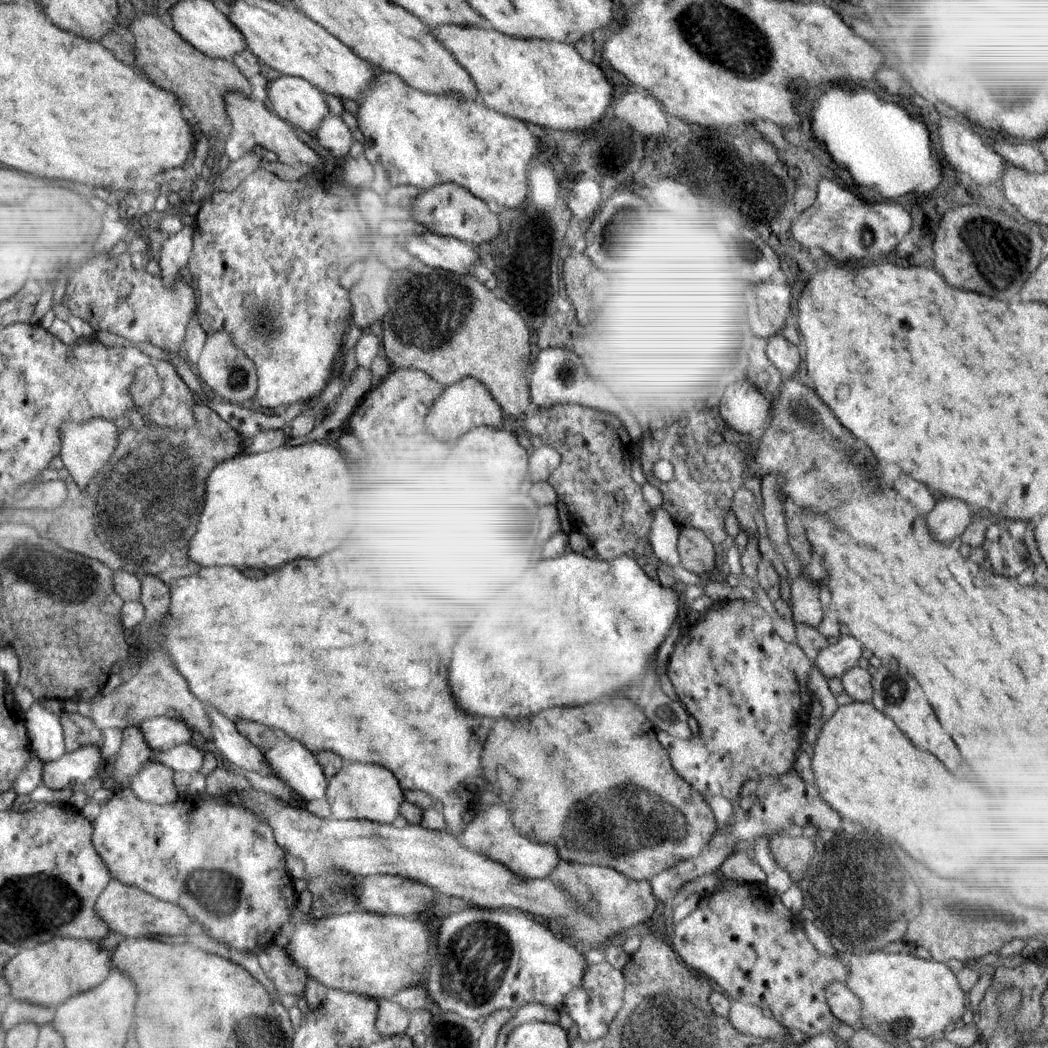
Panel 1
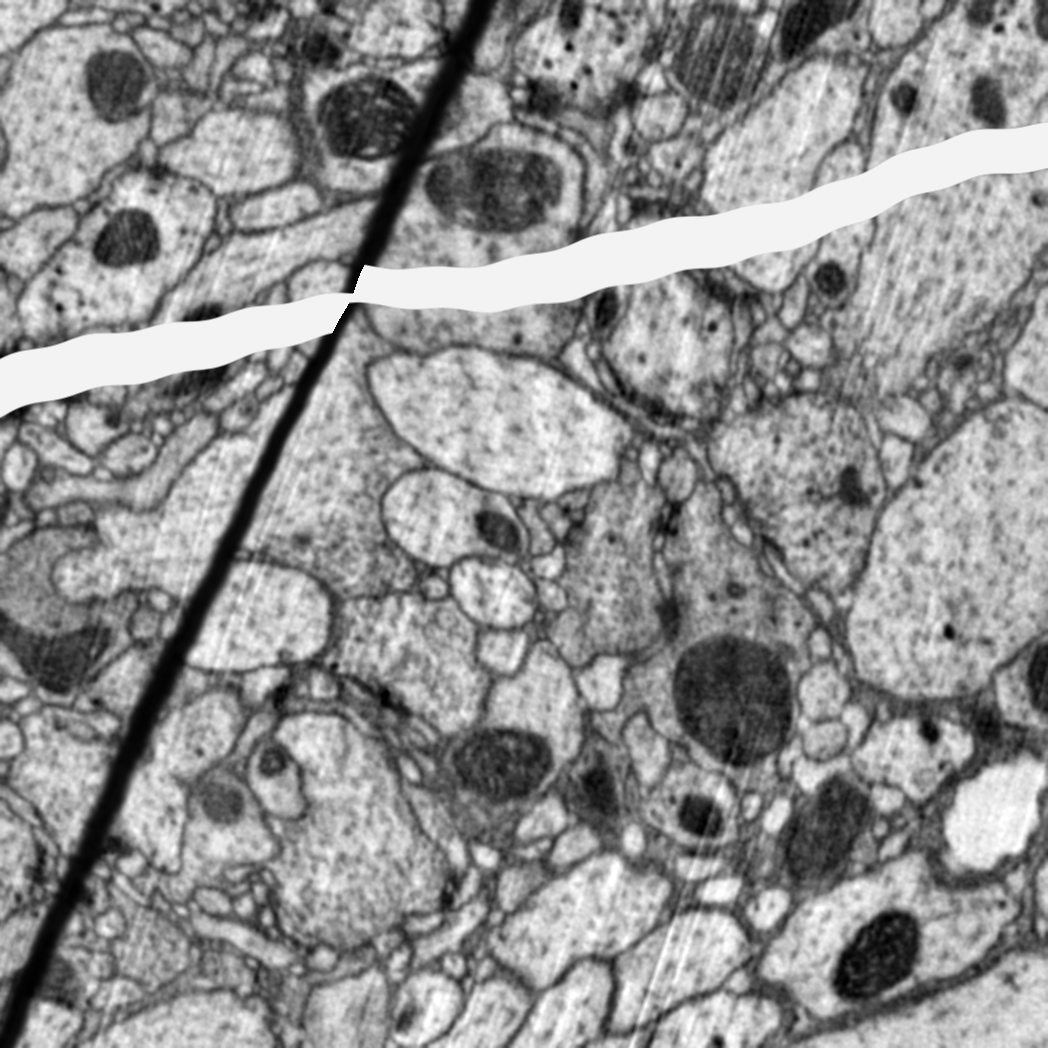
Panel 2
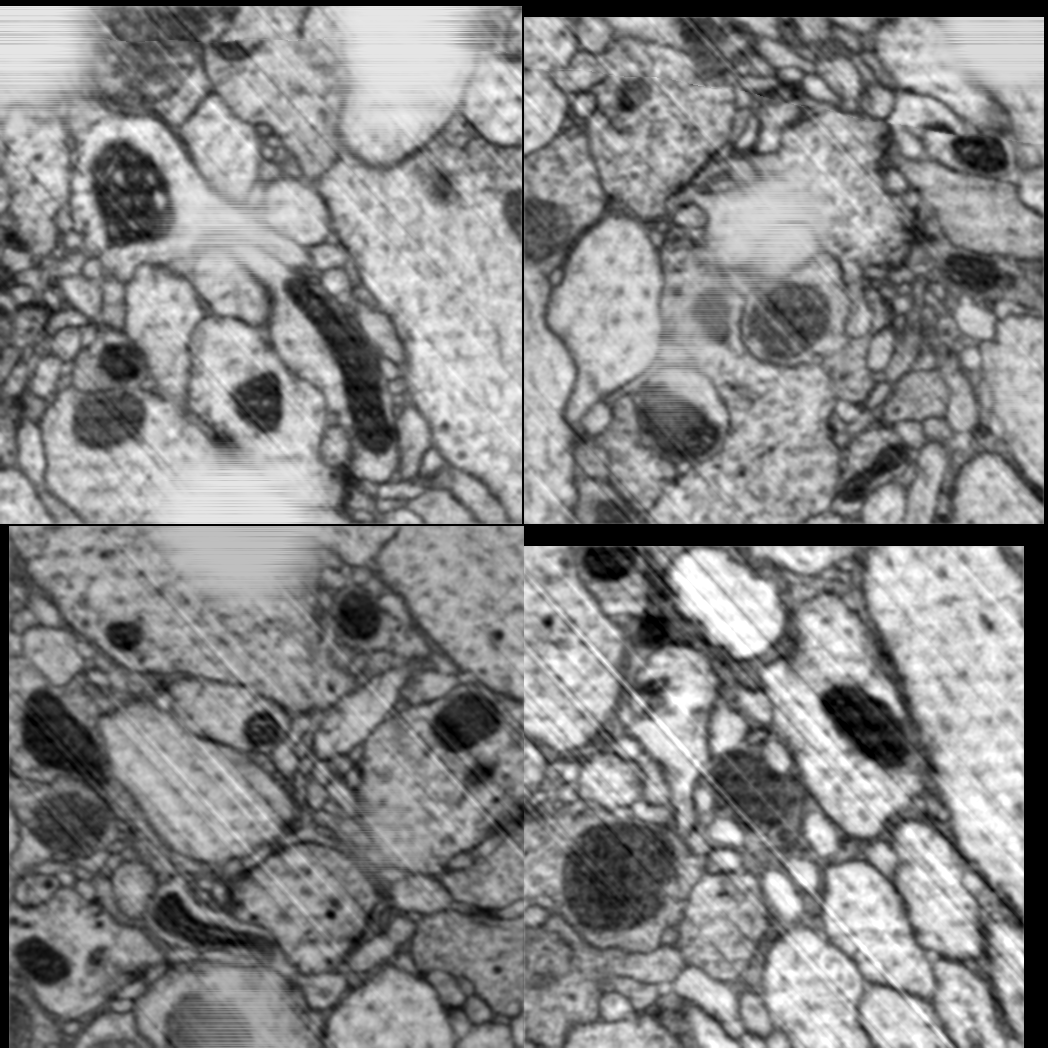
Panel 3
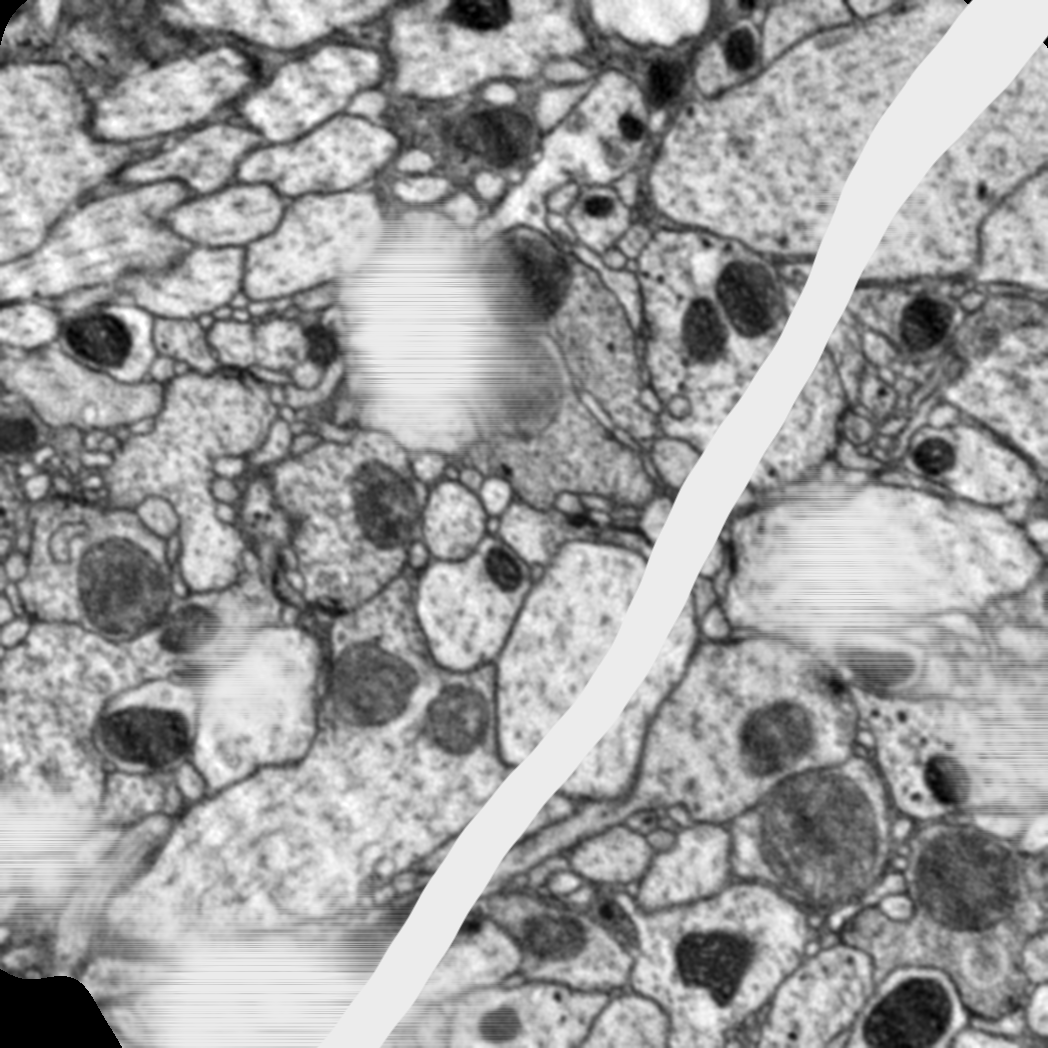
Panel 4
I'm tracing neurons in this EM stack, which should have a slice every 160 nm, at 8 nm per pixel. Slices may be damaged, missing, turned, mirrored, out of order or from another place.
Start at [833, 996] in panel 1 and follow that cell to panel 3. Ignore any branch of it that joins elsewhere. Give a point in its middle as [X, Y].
[30, 890]

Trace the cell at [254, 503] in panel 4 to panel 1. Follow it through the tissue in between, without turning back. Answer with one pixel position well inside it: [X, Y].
[19, 397]

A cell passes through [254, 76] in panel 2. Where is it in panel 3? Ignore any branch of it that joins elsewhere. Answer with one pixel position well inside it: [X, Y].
[85, 294]

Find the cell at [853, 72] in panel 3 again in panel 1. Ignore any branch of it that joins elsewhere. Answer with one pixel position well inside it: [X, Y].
[252, 123]

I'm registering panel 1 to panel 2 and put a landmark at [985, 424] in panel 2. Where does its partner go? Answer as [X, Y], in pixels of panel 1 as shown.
[998, 511]

